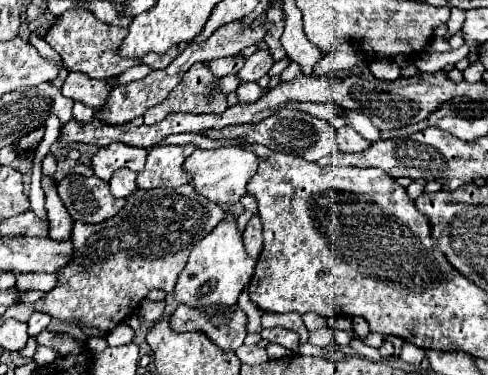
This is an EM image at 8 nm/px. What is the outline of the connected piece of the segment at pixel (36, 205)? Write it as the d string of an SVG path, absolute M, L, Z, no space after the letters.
M32 162L32 186L30 186L30 210L38 216L38 218L48 218L48 212L44 208L44 192L40 186L40 178L42 178L42 170L40 164L42 162Z

